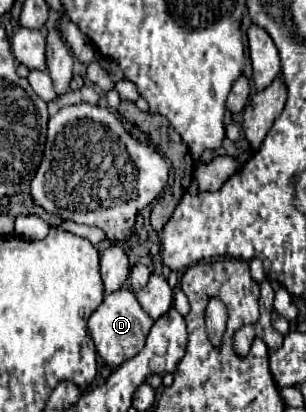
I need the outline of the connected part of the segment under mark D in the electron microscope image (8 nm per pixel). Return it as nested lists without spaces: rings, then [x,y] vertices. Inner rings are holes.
[[[126,288],[106,294],[104,302],[98,306],[98,310],[88,320],[88,328],[90,328],[92,340],[96,344],[96,350],[108,366],[120,366],[126,360],[130,360],[132,356],[136,356],[144,348],[148,330],[152,326],[154,326],[154,320],[142,310],[134,292],[126,290]]]

